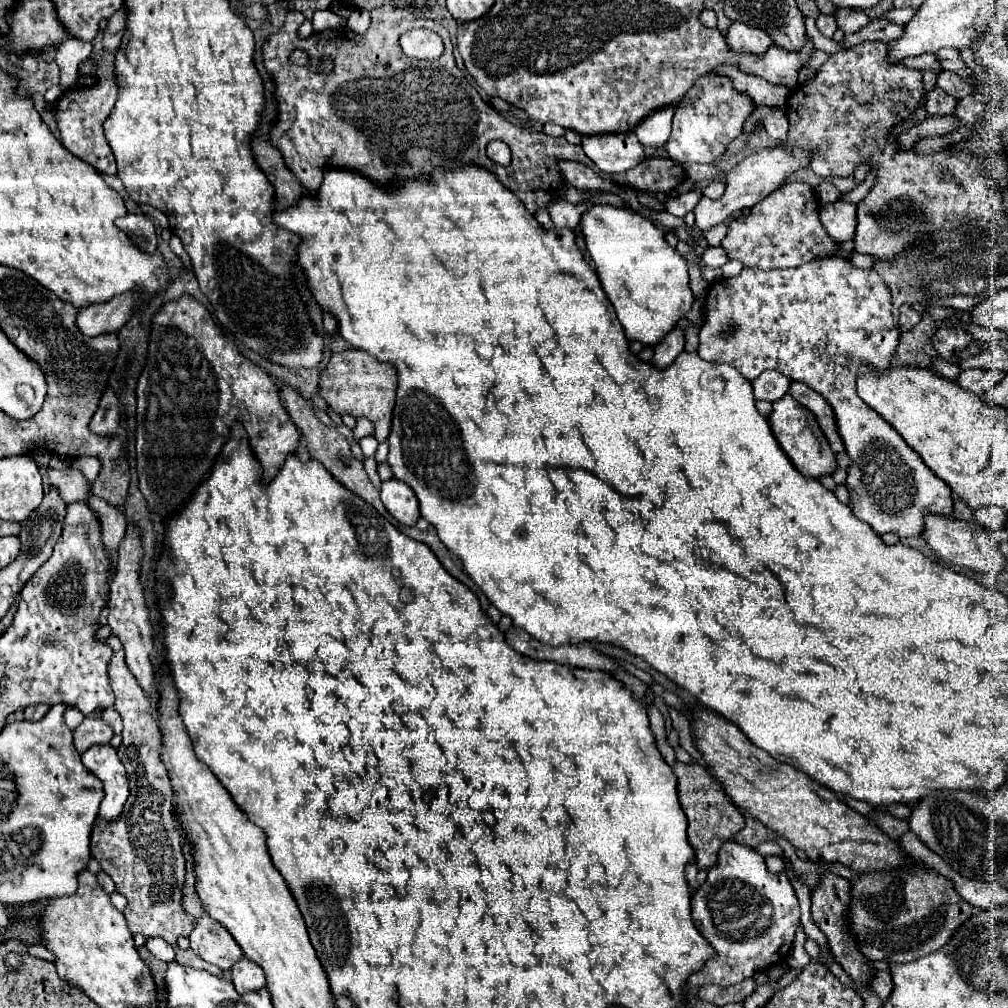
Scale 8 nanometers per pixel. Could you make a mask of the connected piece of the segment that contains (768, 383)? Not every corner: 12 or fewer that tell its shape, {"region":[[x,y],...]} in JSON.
{"region":[[762,372],[752,380],[756,400],[774,402],[786,394],[790,378]]}

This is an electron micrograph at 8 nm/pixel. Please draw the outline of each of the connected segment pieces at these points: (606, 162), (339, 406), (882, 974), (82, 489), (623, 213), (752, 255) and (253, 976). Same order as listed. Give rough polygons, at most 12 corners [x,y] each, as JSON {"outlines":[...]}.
{"outlines":[[[634,132],[582,136],[602,172],[624,172],[644,160]],[[348,348],[320,374],[318,396],[340,416],[390,434],[394,366]],[[876,970],[870,990],[886,1002],[892,992],[890,970]],[[48,468],[48,482],[68,502],[86,500],[90,486],[74,468]],[[596,204],[586,254],[628,340],[692,310],[688,262],[652,220]],[[790,182],[734,218],[722,248],[746,268],[798,268],[838,244],[814,190]],[[242,958],[232,968],[238,994],[262,990],[264,972]]]}

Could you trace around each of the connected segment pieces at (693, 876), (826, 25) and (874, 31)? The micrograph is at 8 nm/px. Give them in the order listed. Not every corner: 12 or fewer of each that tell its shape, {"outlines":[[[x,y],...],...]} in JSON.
{"outlines":[[[694,862],[686,866],[686,882],[692,892],[700,888],[708,872]],[[820,14],[816,20],[820,34],[832,38],[836,32],[834,16]],[[874,20],[866,28],[846,34],[842,46],[864,40],[890,44],[900,40],[904,26]]]}

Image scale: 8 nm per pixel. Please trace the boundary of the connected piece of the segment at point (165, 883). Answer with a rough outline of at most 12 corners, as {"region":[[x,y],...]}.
{"region":[[136,678],[110,682],[130,796],[90,852],[130,932],[180,950],[184,856],[158,722]]}

